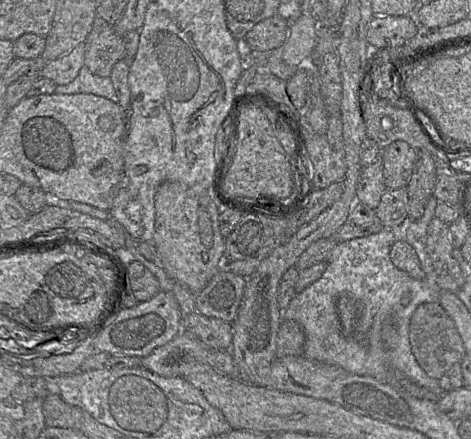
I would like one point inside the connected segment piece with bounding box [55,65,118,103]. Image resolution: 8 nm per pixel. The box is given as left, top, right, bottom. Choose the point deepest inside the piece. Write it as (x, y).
(86, 82)

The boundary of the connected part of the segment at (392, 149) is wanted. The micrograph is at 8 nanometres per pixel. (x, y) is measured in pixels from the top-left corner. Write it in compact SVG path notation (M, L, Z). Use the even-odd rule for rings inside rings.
M397 140L381 150L386 189L406 188L416 162L416 150Z

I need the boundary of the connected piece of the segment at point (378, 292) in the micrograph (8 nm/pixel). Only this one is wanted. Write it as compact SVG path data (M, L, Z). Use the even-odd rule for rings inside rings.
M432 196L421 218L411 221L409 217L396 229L384 228L382 231L364 237L338 242L331 251L327 268L316 282L302 292L297 293L289 306L283 311L283 320L294 320L304 329L305 345L303 355L308 360L338 365L346 371L369 375L385 381L389 369L398 369L416 384L433 388L439 397L444 392L439 386L439 379L429 377L417 363L406 338L407 329L401 325L401 338L396 348L386 350L381 338L383 321L394 316L395 310L403 310L417 292L413 279L397 268L390 258L392 245L400 238L408 242L416 251L421 266L426 274L424 281L429 287L437 287L436 274L430 256L426 251L427 229L435 217L438 204ZM340 295L351 295L359 303L359 318L352 336L345 336L336 310L336 301Z

